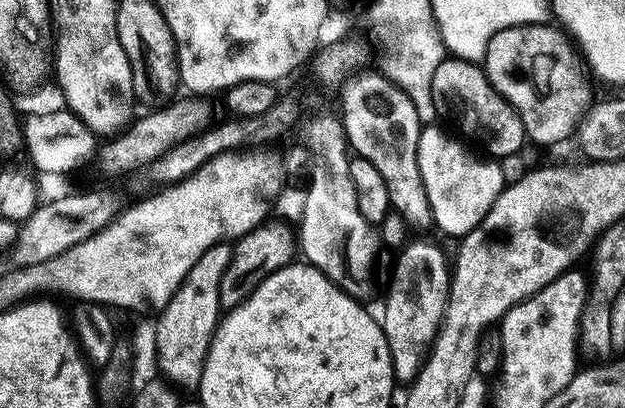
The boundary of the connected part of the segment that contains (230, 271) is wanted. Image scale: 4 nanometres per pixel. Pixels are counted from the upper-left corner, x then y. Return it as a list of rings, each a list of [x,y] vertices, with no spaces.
[[[268,219],[234,242],[229,267],[225,267],[225,275],[221,275],[221,291],[219,292],[220,310],[236,309],[241,302],[252,293],[271,273],[284,269],[297,257],[297,233],[283,221]]]

